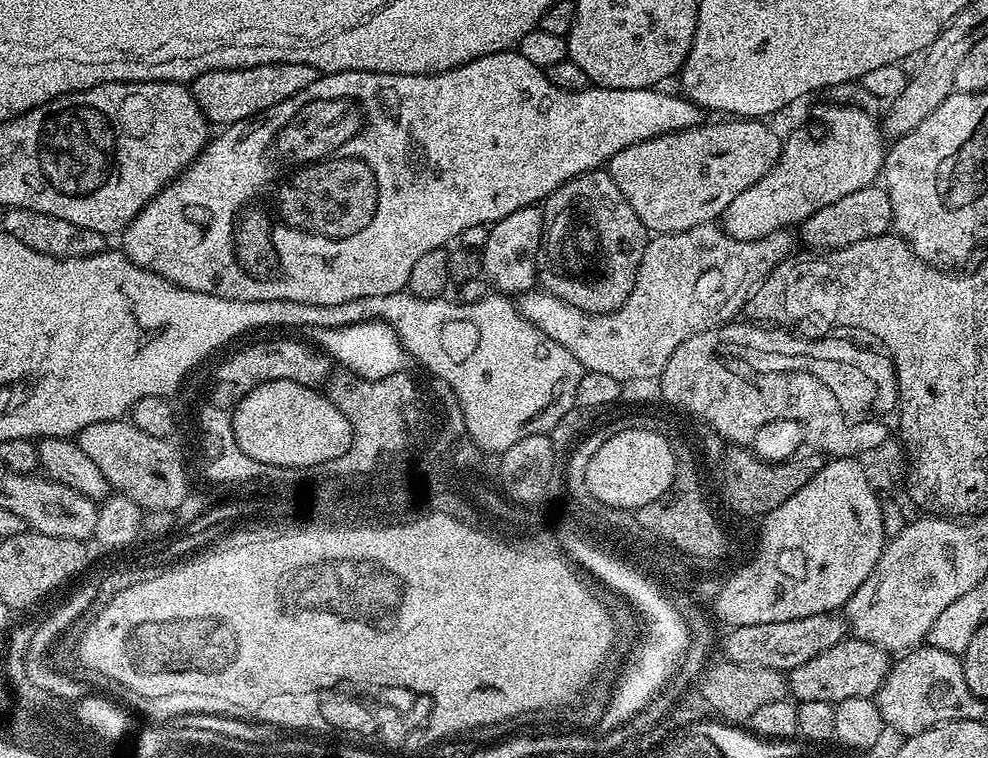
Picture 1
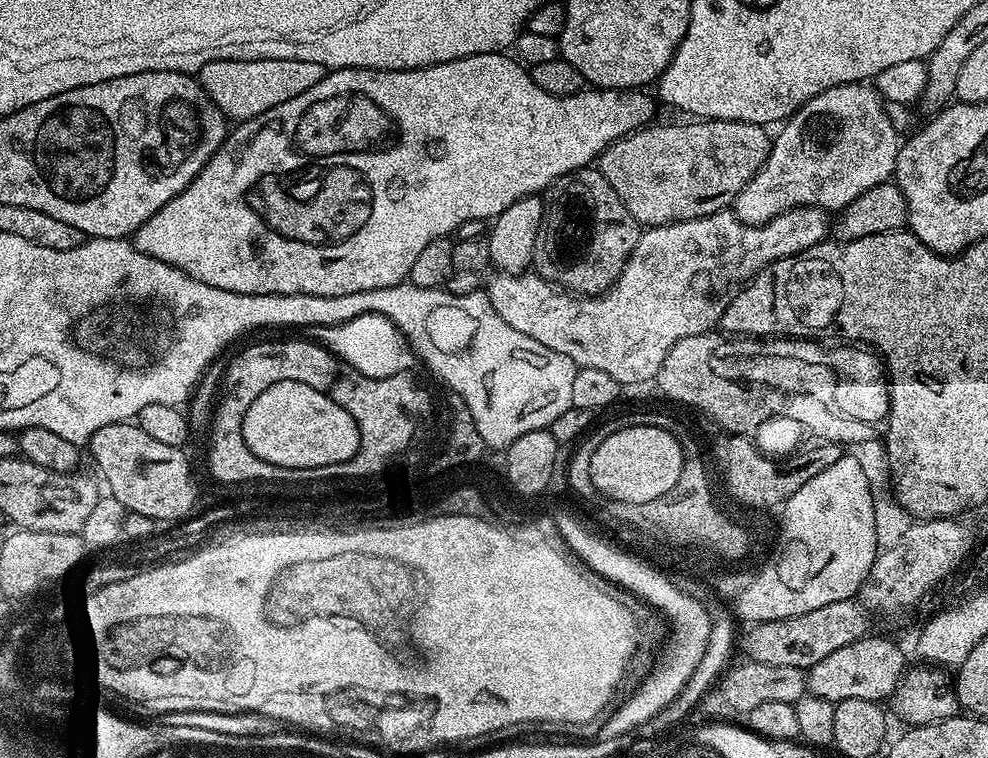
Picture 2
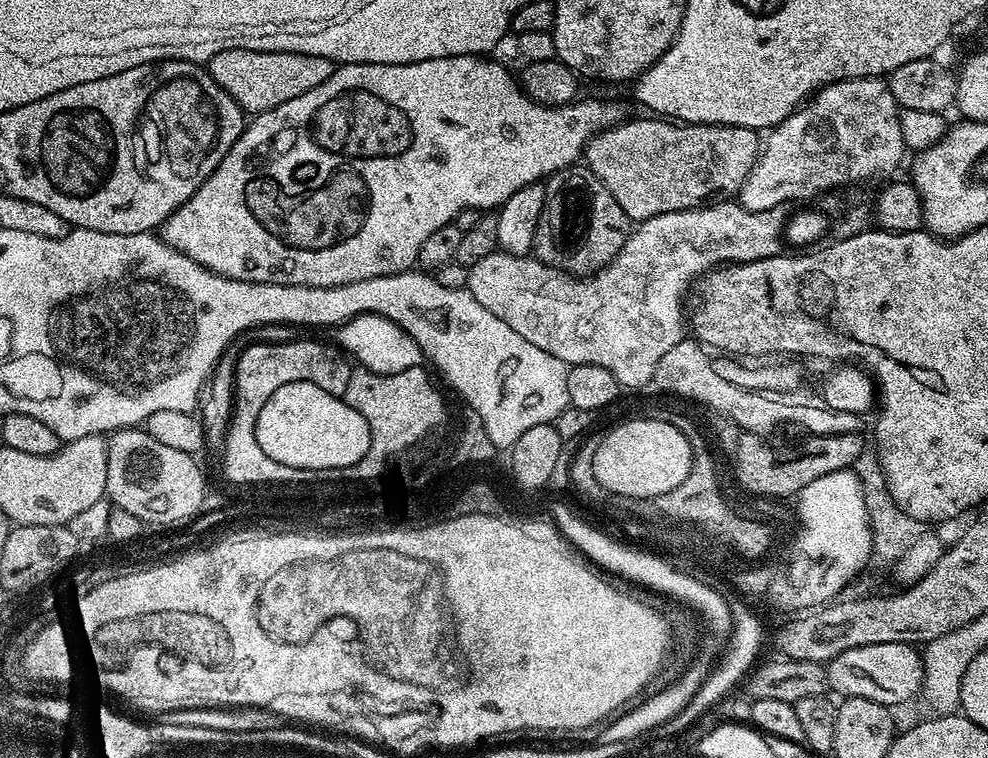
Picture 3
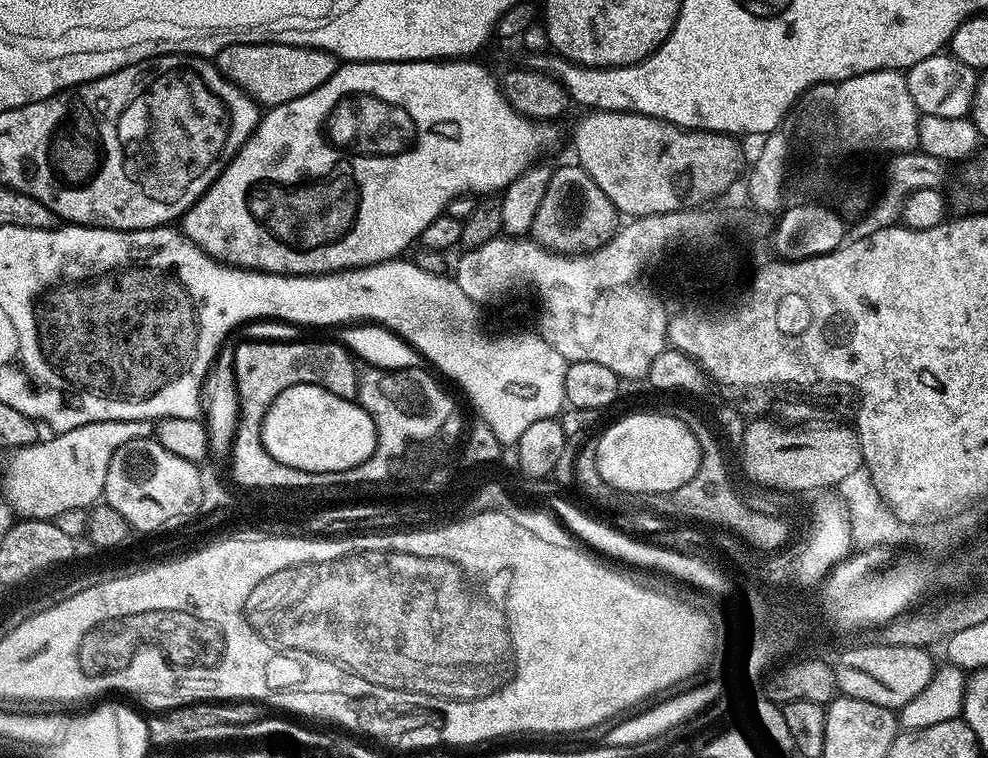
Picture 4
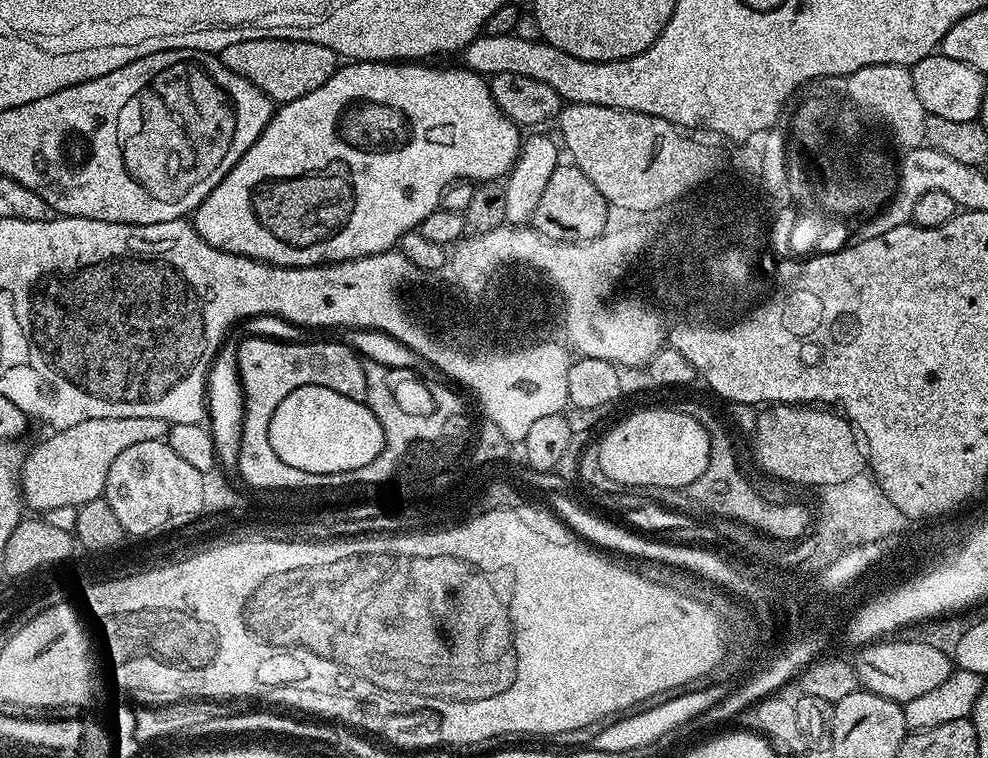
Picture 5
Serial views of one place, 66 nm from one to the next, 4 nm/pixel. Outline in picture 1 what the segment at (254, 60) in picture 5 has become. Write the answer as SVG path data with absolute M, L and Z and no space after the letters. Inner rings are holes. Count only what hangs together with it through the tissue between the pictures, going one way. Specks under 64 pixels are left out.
M272 63L226 71L208 71L194 80L190 87L196 105L209 123L227 126L257 116L270 106L278 105L286 98L301 93L312 85L319 75L316 68L306 66L304 63Z

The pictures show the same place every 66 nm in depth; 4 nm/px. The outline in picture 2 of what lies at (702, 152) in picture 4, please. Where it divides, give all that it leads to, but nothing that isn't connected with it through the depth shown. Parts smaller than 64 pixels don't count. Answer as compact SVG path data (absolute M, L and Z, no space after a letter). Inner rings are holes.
M704 120L688 123L692 124L653 122L614 142L599 158L598 167L606 182L614 186L614 194L622 198L626 210L630 210L630 214L634 214L642 226L661 227L663 224L700 219L725 211L735 205L736 196L744 189L746 182L758 174L766 162L768 151L772 149L769 129L758 124L733 120L715 120L712 124Z

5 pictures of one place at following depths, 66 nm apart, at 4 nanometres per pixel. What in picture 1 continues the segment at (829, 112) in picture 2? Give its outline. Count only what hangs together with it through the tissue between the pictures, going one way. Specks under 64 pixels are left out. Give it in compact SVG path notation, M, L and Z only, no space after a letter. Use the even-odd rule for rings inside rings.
M823 103L813 110L808 124L794 129L786 136L776 165L762 178L758 178L750 190L742 190L742 194L738 194L738 198L726 206L722 217L722 227L726 234L740 240L766 238L776 231L791 229L791 224L803 224L806 218L822 210L822 206L830 206L838 202L838 198L854 194L854 190L870 188L877 183L884 166L886 140L881 125L872 121L873 113L864 112L854 104Z

